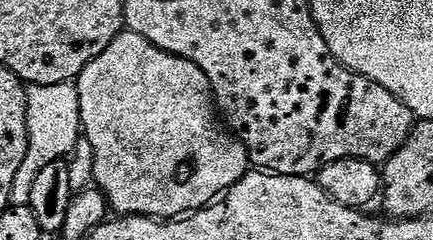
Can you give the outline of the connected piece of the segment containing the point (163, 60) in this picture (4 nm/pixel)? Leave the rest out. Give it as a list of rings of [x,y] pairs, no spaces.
[[[124,31],[81,71],[77,84],[82,136],[95,152],[94,184],[107,196],[107,204],[116,214],[178,219],[220,200],[248,173],[247,148],[225,124],[209,79],[197,63],[173,55],[141,35]]]

